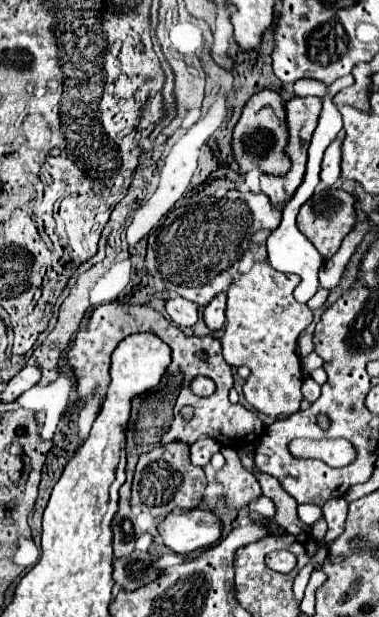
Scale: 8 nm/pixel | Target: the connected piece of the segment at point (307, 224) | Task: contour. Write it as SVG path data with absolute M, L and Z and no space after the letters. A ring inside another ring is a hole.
M326 189L326 191L314 193L314 197L302 205L302 209L296 217L296 225L302 231L302 235L306 235L306 239L310 239L310 243L320 251L320 255L324 259L330 259L334 255L334 251L340 249L342 239L352 231L352 227L356 223L354 203L356 203L356 199L350 193L346 193L342 189Z

